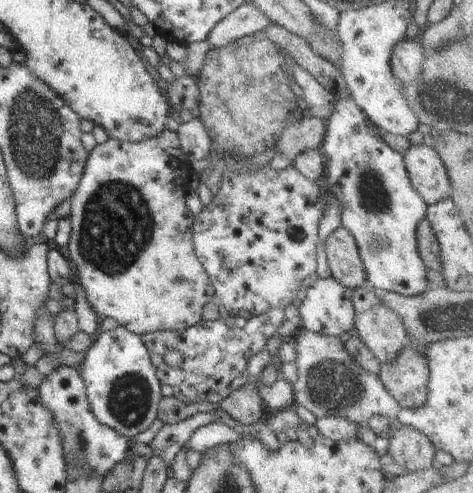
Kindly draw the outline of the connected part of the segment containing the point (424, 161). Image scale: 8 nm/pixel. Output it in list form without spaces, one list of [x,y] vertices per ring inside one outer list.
[[[411,145],[403,159],[411,185],[427,205],[449,198],[452,188],[446,167],[431,146]]]

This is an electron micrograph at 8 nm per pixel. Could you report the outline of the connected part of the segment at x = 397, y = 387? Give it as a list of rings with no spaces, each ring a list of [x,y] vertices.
[[[404,346],[392,362],[382,362],[380,367],[378,376],[386,392],[402,408],[412,410],[426,402],[429,368],[425,356],[418,354],[412,346]]]

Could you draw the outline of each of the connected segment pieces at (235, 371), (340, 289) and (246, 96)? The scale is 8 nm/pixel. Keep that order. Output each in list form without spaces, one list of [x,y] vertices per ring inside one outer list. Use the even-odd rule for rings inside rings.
[[[272,308],[260,316],[252,316],[243,328],[230,327],[224,320],[204,320],[185,327],[181,331],[161,330],[141,334],[146,350],[150,352],[150,360],[156,368],[156,376],[162,384],[168,384],[174,395],[184,404],[222,402],[236,388],[253,381],[248,372],[248,360],[266,348],[266,342],[278,334],[278,328],[284,327],[284,308]],[[166,348],[180,350],[184,364],[180,371],[174,370],[164,362]]]
[[[332,276],[318,277],[316,281],[307,283],[303,289],[301,302],[297,303],[301,326],[314,334],[334,336],[334,338],[339,338],[344,332],[354,329],[355,310],[351,295],[352,292]]]
[[[258,32],[230,42],[224,48],[212,48],[204,56],[202,72],[196,78],[200,106],[196,115],[213,141],[215,154],[227,155],[231,150],[252,156],[272,148],[289,122],[304,116],[288,84],[292,66],[286,62],[282,47]]]

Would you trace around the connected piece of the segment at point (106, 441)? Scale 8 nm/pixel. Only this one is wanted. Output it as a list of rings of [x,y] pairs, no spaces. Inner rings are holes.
[[[62,365],[56,368],[44,377],[42,384],[37,388],[44,408],[52,414],[54,426],[58,428],[62,440],[62,454],[67,464],[86,468],[94,476],[105,477],[116,464],[125,460],[130,452],[128,439],[96,420],[96,416],[90,410],[82,378],[74,367]]]

